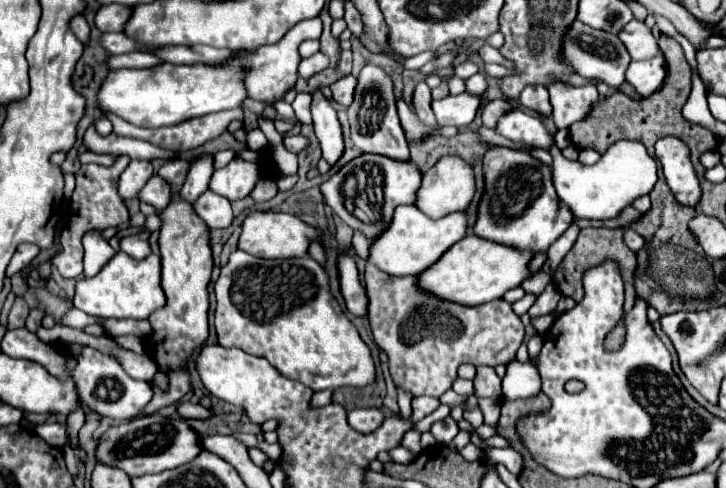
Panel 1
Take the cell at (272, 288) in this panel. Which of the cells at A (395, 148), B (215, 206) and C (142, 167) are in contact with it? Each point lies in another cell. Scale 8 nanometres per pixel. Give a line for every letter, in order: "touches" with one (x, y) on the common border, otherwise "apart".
A: apart
B: apart
C: apart

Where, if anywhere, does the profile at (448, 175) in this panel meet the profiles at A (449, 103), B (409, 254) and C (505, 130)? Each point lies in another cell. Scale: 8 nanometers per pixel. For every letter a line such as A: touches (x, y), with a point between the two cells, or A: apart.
A: apart
B: touches (431, 216)
C: apart

